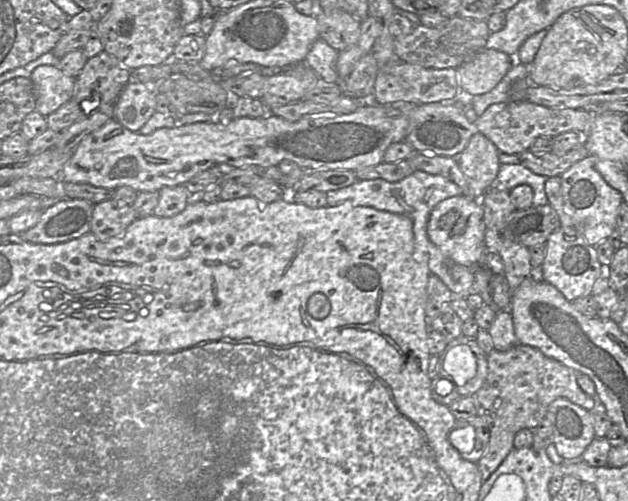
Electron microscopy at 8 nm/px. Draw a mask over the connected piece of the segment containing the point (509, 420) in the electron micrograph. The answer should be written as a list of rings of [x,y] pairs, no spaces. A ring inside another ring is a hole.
[[[516,343],[507,351],[493,350],[488,356],[488,374],[475,393],[476,416],[483,418],[490,429],[490,439],[484,455],[477,462],[482,483],[487,480],[514,449],[516,433],[524,428],[535,429],[545,417],[548,406],[557,398],[566,398],[590,411],[595,396],[587,395],[578,385],[577,371],[545,356],[537,348]]]

